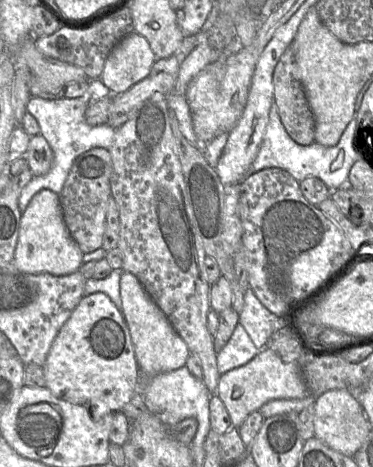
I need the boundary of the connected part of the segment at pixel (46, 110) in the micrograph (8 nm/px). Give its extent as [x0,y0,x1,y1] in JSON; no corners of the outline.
[18,79,116,213]

